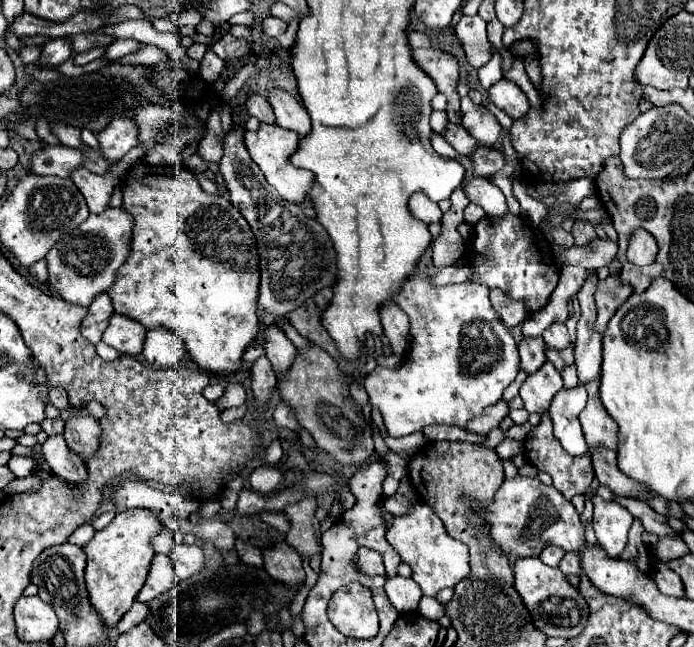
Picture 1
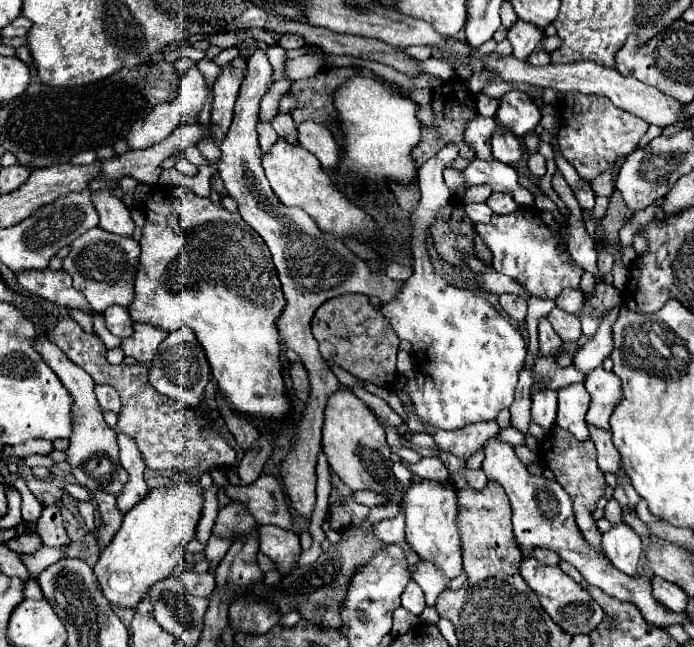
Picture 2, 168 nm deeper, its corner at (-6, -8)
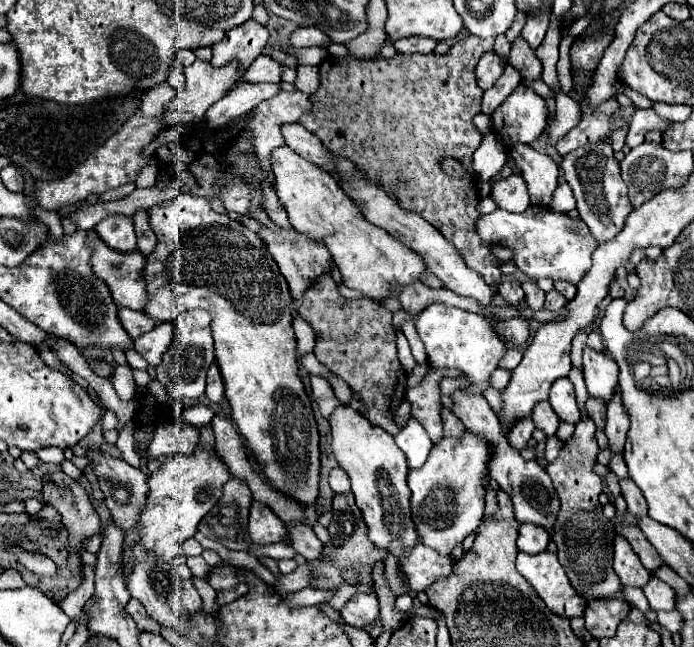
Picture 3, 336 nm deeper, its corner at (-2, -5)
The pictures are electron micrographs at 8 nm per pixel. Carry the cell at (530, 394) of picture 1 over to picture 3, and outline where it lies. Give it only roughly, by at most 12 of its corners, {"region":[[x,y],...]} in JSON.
{"region":[[539,402],[531,418],[539,430],[553,436],[559,418],[551,404]]}

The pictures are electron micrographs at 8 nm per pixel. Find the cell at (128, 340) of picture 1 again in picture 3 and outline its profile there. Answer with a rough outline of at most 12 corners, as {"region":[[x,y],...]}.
{"region":[[173,322],[157,324],[133,340],[149,366],[173,344]]}

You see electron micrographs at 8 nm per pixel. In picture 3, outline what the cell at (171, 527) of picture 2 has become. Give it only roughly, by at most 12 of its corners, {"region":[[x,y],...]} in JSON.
{"region":[[203,448],[147,478],[125,534],[125,582],[139,544],[169,564],[231,474]]}

